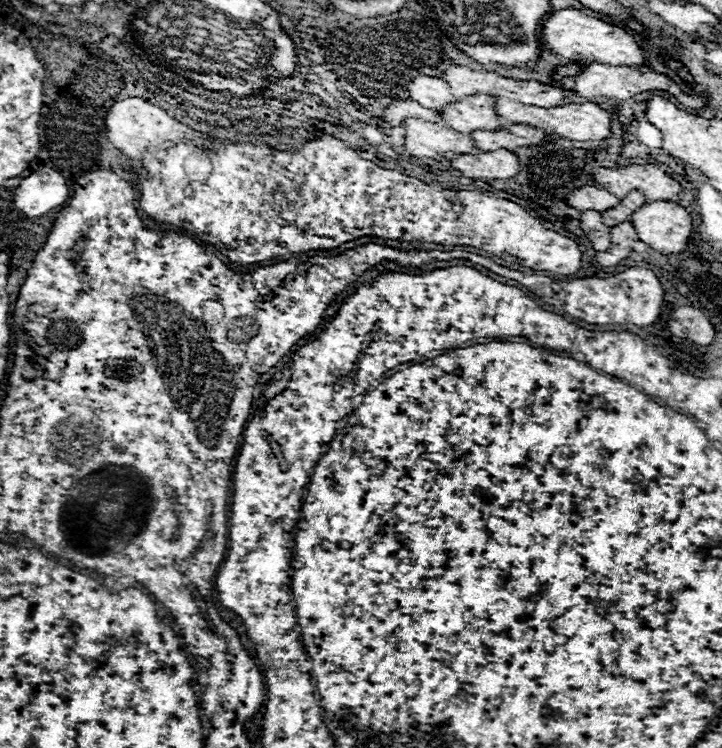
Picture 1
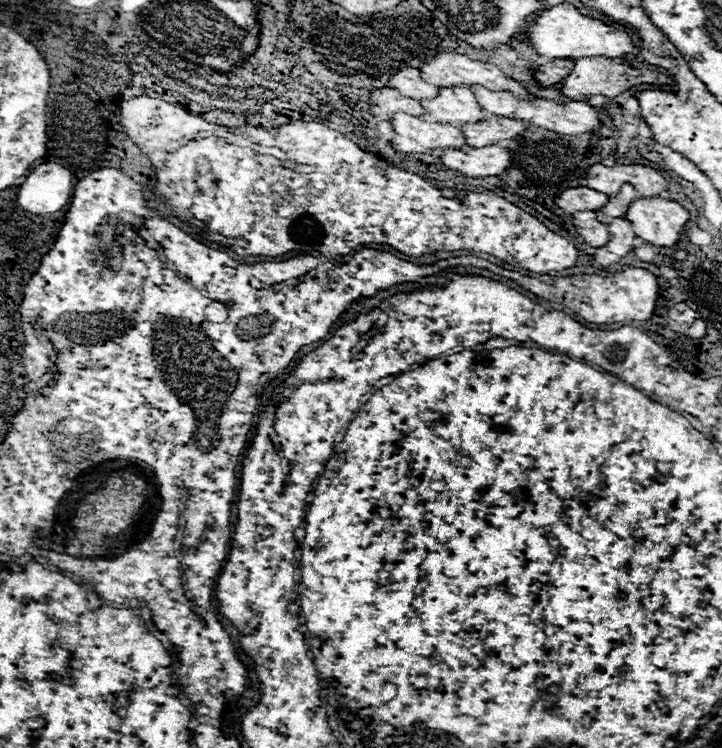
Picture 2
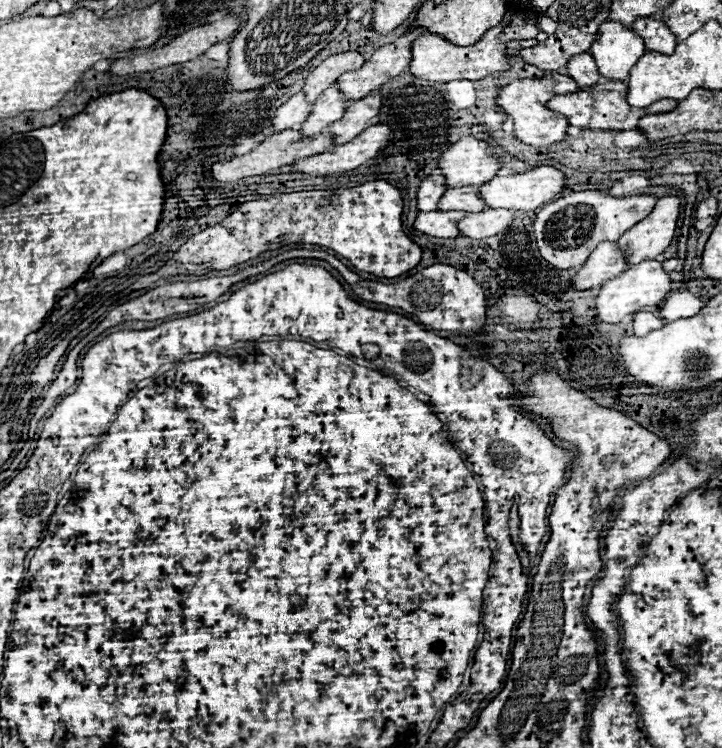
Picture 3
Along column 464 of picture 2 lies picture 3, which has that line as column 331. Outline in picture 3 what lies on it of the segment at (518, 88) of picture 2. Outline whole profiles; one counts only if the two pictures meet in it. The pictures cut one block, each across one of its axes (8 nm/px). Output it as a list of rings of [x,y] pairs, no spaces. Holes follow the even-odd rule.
[[[342,52],[342,54],[328,56],[314,72],[310,72],[302,92],[306,94],[308,102],[314,102],[328,86],[332,86],[340,78],[340,74],[348,70],[356,70],[362,64],[364,58],[358,52]]]

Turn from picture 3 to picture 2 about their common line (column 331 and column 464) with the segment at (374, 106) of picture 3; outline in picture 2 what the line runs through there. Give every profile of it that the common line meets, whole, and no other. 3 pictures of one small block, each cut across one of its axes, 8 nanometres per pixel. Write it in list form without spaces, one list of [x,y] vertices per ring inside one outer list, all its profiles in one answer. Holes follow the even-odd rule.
[[[490,116],[486,122],[476,122],[474,126],[462,126],[462,132],[466,134],[466,142],[472,148],[500,144],[502,140],[520,136],[524,130],[526,130],[524,122],[510,118],[494,118],[494,116]]]

